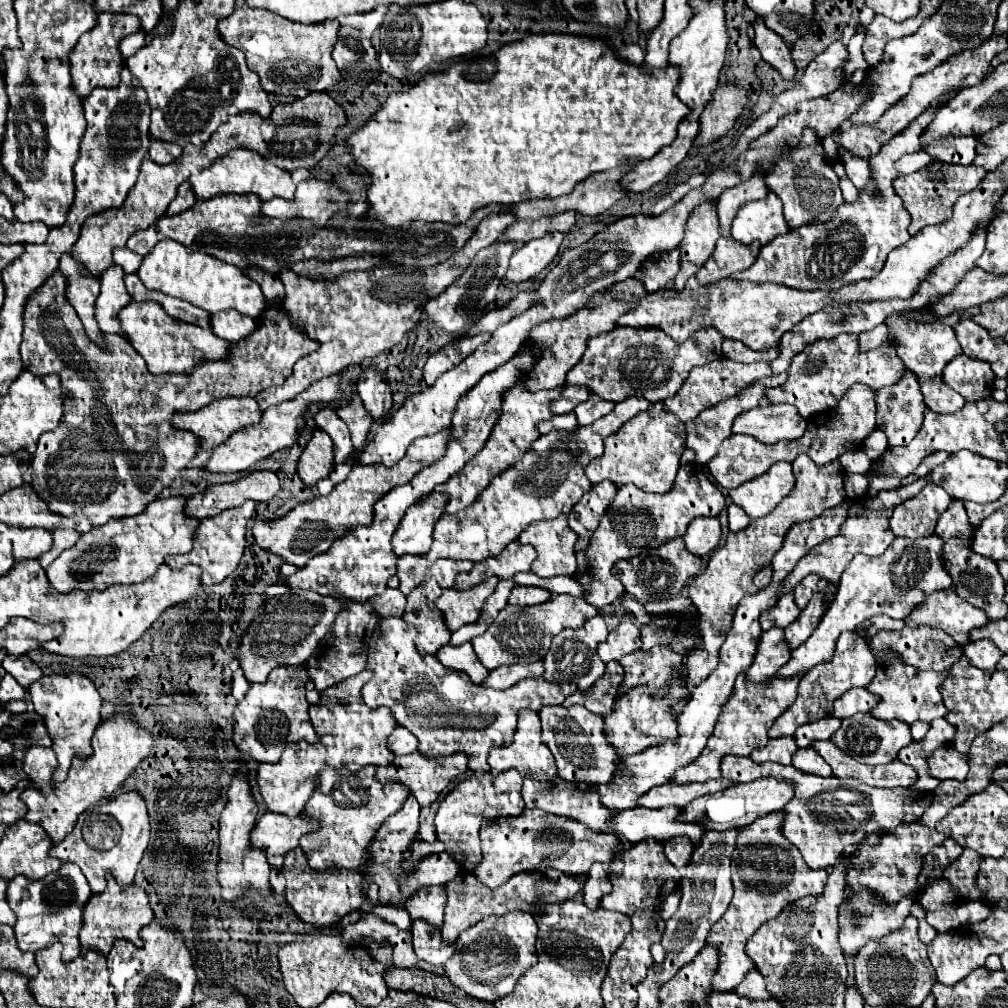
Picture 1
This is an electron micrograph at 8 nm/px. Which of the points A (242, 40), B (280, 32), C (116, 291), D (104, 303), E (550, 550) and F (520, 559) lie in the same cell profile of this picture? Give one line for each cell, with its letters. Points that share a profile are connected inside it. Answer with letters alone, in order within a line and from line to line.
A B
C D
E
F

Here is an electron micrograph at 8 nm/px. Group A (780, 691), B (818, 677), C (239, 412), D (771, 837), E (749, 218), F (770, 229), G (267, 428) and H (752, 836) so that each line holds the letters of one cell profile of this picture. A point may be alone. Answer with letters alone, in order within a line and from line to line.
A
B
C
D H
E F
G

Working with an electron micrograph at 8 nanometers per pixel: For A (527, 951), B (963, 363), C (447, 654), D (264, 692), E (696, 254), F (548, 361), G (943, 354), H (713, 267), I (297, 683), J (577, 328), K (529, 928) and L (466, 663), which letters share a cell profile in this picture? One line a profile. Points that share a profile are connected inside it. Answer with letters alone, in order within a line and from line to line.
A K
B
C L
D I
E
F J
G
H

